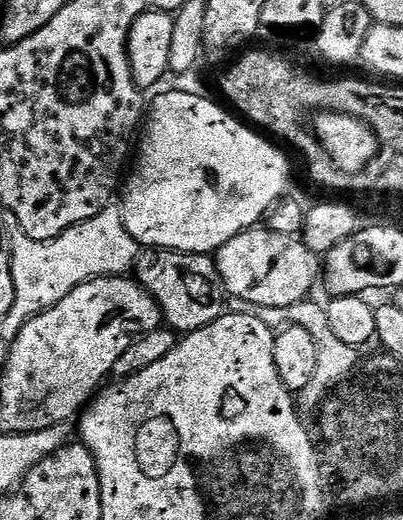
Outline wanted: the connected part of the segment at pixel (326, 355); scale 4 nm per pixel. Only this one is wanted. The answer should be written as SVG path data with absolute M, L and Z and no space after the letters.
M229 296L225 300L225 308L231 315L250 316L258 318L264 325L273 331L284 330L285 327L304 328L316 343L319 349L318 367L315 370L314 378L306 385L305 389L297 392L295 405L301 416L308 417L313 410L313 413L323 404L327 398L328 392L332 389L336 382L339 382L344 376L356 367L359 363L360 355L357 348L346 345L345 342L339 341L335 337L334 331L330 328L330 319L327 308L321 303L312 303L313 300L307 299L302 302L296 302L292 306L268 306L257 305L254 301L243 300L242 297Z

